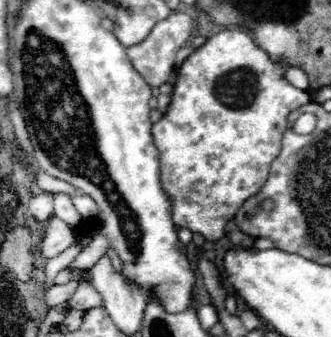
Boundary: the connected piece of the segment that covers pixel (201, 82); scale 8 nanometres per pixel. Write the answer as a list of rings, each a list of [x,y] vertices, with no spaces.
[[[226,28],[196,48],[178,70],[172,102],[152,128],[162,160],[162,186],[172,198],[172,220],[180,228],[190,228],[206,240],[220,240],[224,226],[238,208],[254,196],[266,182],[270,164],[280,152],[280,142],[288,130],[288,114],[312,100],[310,92],[294,88],[286,78],[288,64],[270,58],[244,30]]]

